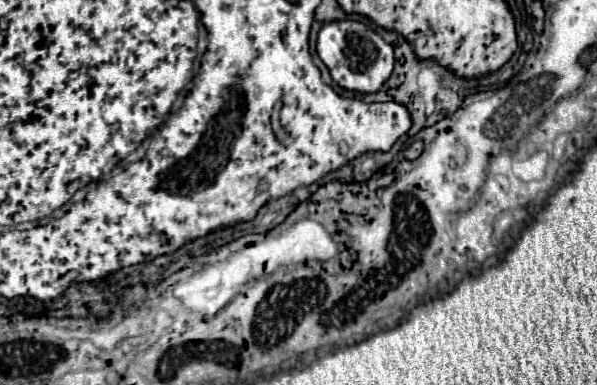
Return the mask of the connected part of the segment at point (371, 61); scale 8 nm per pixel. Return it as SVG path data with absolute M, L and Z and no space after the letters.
M338 20L324 24L318 32L316 52L320 60L328 66L332 80L344 90L370 94L378 92L382 84L390 78L394 68L394 48L386 44L380 34L356 20Z

